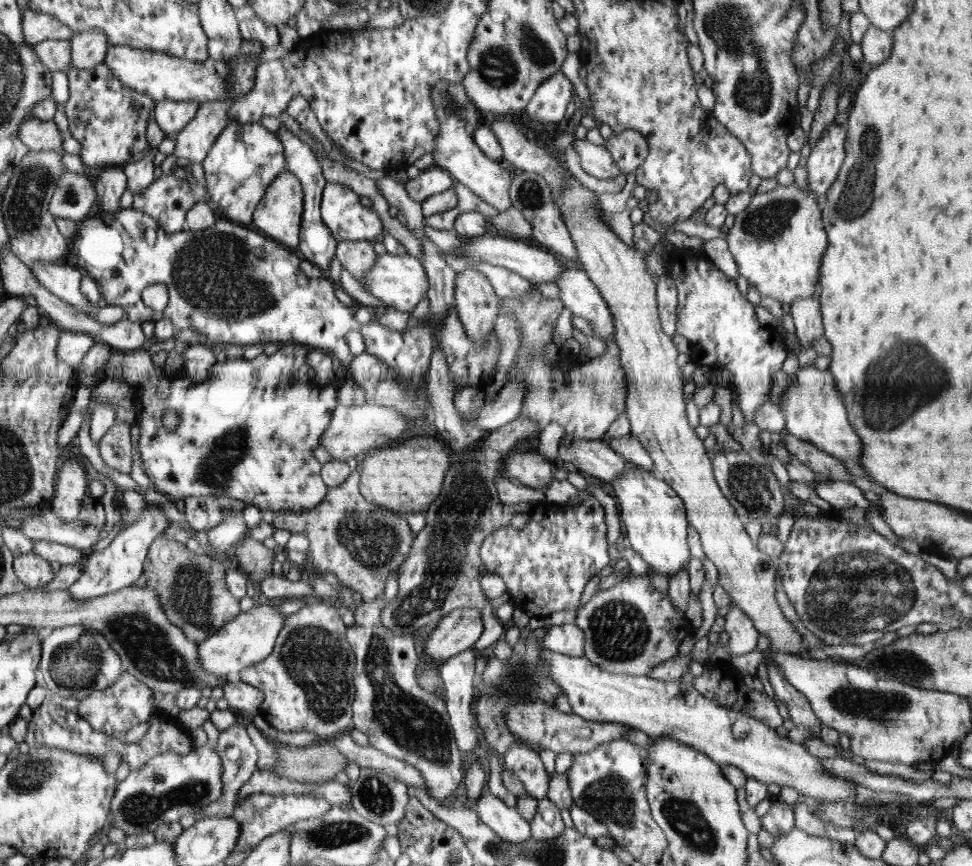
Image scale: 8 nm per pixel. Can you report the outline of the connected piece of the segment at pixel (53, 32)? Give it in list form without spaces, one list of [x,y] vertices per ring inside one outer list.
[[[26,10],[22,15],[25,43],[32,46],[43,40],[70,40],[73,32],[55,16],[35,10]]]

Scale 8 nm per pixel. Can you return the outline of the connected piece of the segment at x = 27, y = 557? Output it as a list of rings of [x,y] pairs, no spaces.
[[[32,551],[13,558],[13,570],[26,589],[42,589],[55,578],[50,563]]]

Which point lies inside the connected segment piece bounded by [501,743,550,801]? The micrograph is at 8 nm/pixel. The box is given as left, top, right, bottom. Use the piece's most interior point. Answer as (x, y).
(523, 761)

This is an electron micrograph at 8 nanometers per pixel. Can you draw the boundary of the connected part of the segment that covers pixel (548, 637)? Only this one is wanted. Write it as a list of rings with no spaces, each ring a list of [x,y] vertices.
[[[574,624],[549,626],[544,636],[543,647],[571,657],[584,655],[584,633]]]

